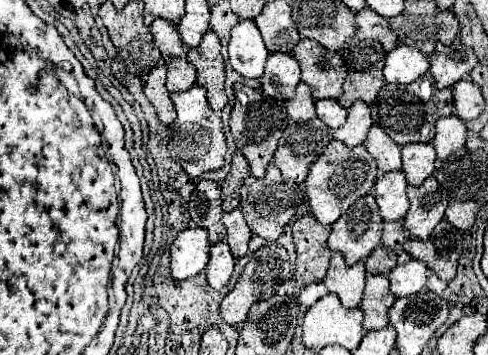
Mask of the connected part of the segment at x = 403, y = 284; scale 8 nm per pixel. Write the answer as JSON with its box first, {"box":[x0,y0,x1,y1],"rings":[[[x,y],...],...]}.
{"box":[389,258,427,298],"rings":[[[409,258],[403,264],[397,264],[389,272],[389,282],[391,282],[391,292],[401,298],[401,296],[413,296],[421,292],[427,284],[427,266],[421,260]]]}

